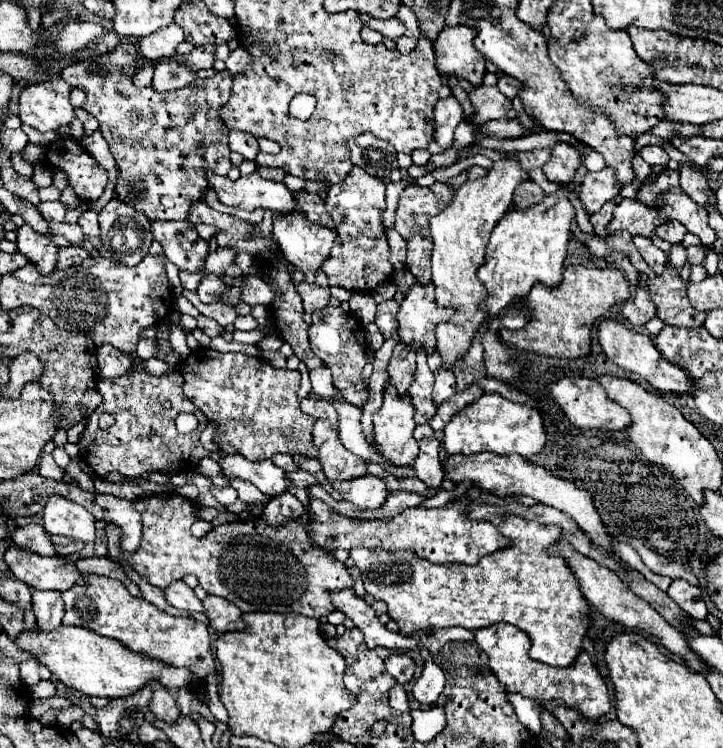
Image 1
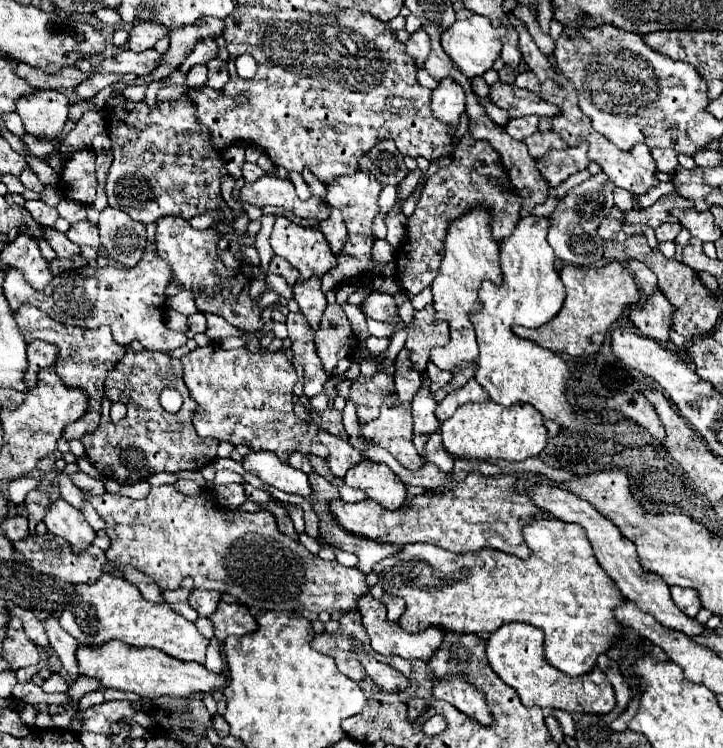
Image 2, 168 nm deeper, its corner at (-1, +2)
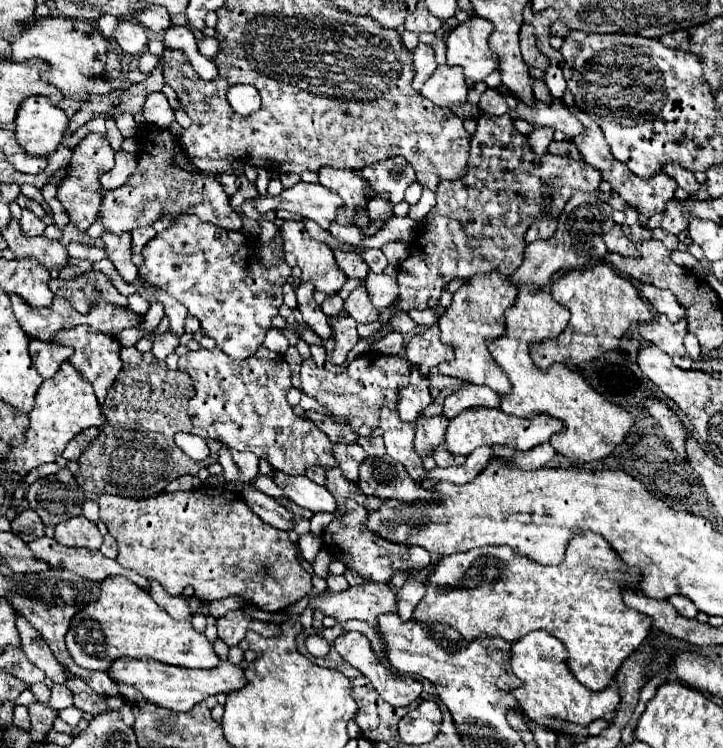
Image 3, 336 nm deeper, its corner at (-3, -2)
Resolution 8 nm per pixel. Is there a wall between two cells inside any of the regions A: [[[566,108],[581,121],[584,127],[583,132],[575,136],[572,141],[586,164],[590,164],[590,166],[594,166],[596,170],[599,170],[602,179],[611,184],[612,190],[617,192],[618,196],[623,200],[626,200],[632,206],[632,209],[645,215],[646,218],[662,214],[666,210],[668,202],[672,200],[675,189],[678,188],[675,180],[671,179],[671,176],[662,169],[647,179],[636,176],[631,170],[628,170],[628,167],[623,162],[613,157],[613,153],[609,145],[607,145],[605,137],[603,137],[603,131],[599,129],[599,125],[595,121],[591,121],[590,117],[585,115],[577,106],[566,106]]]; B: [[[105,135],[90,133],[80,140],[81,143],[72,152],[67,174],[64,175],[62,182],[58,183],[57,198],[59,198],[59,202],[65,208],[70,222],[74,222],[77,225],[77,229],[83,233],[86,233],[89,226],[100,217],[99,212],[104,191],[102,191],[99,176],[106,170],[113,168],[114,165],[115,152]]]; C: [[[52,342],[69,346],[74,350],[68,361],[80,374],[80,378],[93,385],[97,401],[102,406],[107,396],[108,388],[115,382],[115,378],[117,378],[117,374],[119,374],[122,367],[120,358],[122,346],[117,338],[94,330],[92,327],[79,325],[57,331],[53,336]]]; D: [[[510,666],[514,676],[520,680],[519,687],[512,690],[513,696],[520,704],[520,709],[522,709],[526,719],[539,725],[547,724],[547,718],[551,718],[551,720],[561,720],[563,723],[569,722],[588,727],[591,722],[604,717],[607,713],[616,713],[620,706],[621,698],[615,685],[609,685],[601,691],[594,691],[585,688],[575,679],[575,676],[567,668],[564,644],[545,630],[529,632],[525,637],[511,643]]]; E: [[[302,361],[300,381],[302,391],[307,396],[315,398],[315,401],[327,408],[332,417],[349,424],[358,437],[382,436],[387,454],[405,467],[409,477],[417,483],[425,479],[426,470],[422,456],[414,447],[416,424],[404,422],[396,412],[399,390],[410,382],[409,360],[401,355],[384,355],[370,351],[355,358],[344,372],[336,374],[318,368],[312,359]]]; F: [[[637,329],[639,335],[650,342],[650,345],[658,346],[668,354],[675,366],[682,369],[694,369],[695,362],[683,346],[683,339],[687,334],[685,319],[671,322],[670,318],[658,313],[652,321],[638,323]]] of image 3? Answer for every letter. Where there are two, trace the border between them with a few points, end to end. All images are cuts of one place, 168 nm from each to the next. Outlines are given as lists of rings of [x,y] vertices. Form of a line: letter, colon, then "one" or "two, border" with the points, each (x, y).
A: one
B: one
C: one
D: one
E: two, border (395, 409), (384, 406), (380, 410), (378, 423), (382, 435)
F: one

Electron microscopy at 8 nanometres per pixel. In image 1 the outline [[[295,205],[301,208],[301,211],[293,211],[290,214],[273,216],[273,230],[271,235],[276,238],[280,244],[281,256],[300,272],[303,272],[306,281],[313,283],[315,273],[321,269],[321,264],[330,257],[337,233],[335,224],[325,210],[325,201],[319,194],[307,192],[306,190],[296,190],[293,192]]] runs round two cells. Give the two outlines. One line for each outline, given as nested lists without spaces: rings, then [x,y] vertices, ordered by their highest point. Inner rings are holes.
[[[296,190],[293,192],[295,205],[301,208],[301,212],[308,217],[311,222],[325,226],[325,228],[335,229],[335,224],[325,210],[325,201],[319,194],[307,192],[306,190]]]
[[[301,211],[273,216],[271,235],[280,244],[281,256],[284,256],[287,262],[296,266],[297,270],[303,272],[308,283],[315,281],[315,273],[321,269],[321,264],[330,257],[337,237],[335,229],[325,228],[325,226],[311,222]]]

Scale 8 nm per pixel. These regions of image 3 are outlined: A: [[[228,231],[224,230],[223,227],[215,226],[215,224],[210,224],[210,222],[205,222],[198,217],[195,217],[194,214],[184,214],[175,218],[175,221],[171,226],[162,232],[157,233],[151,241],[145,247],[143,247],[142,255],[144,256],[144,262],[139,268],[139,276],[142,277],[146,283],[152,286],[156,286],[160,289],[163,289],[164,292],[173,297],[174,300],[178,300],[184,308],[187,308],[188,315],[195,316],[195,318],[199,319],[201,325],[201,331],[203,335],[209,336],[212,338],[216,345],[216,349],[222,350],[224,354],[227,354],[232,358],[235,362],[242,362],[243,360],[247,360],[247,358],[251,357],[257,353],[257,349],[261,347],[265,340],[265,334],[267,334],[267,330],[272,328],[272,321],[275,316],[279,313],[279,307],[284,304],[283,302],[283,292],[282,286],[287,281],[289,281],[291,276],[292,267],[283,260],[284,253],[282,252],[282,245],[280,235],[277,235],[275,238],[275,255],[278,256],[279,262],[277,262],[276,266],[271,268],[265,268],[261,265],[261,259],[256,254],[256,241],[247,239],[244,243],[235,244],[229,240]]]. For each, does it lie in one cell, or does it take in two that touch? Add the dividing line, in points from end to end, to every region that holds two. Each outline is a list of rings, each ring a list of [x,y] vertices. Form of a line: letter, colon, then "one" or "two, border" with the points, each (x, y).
A: one

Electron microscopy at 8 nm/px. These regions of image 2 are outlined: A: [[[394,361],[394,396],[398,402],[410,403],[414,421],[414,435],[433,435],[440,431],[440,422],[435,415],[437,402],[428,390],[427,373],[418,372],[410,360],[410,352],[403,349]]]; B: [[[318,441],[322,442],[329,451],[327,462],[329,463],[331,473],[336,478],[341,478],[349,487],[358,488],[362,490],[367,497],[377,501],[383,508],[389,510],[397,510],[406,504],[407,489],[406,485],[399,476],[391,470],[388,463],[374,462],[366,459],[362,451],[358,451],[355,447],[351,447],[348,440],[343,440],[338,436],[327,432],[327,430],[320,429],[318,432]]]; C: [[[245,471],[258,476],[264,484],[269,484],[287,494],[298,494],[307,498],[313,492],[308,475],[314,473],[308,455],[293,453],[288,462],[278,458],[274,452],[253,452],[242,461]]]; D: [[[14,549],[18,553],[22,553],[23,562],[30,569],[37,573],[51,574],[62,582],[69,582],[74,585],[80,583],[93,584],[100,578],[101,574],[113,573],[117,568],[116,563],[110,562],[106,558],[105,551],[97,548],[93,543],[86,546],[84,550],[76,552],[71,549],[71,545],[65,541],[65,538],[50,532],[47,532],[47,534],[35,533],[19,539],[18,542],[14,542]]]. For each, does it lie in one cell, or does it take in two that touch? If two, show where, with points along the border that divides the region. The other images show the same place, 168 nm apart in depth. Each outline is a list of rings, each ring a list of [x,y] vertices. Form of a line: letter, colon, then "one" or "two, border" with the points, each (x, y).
A: two, border (422, 373), (421, 384), (410, 402)
B: two, border (365, 459), (363, 458), (353, 465), (342, 478)
C: two, border (288, 462), (290, 465), (301, 469), (307, 475)
D: one

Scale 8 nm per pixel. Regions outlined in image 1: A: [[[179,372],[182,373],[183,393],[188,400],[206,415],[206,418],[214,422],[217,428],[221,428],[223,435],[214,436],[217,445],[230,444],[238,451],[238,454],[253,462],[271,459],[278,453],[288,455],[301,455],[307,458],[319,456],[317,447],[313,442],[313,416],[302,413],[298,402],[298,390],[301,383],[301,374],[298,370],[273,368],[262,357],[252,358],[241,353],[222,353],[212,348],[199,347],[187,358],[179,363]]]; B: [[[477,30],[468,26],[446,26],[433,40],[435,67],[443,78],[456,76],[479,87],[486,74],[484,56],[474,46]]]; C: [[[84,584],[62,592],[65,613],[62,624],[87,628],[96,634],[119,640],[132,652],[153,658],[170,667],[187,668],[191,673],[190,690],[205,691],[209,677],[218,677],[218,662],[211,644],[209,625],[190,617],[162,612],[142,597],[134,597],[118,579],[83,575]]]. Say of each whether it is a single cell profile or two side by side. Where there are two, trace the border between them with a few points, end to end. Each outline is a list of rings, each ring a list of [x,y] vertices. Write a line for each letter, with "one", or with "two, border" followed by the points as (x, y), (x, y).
A: one
B: one
C: one

